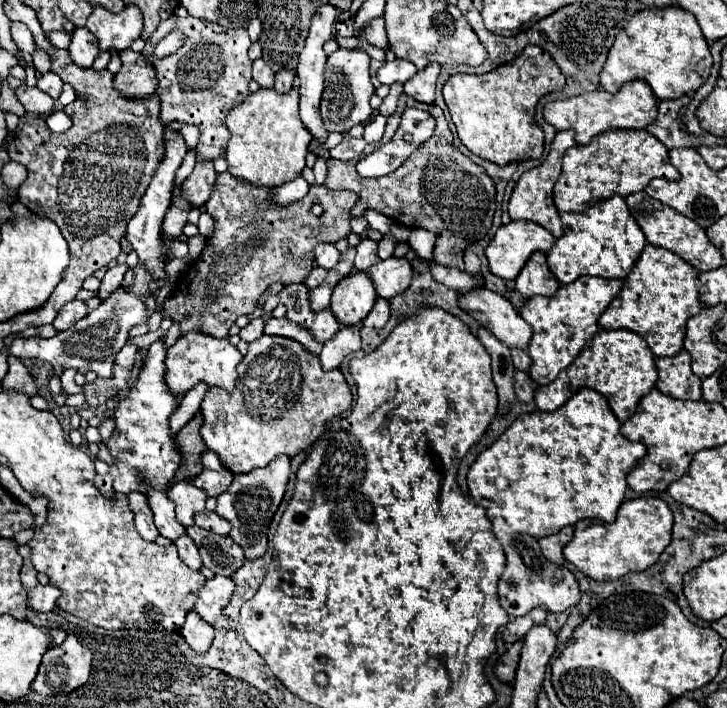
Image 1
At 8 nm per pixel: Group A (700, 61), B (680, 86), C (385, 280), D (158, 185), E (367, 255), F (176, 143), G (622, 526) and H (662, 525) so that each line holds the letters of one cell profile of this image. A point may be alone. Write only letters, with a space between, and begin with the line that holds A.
A B
C
D F
E
G H

